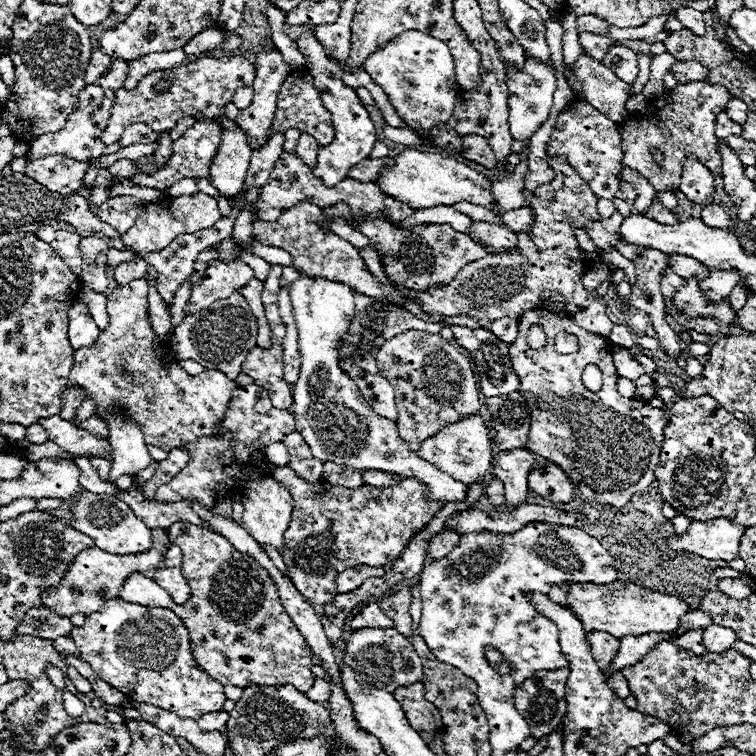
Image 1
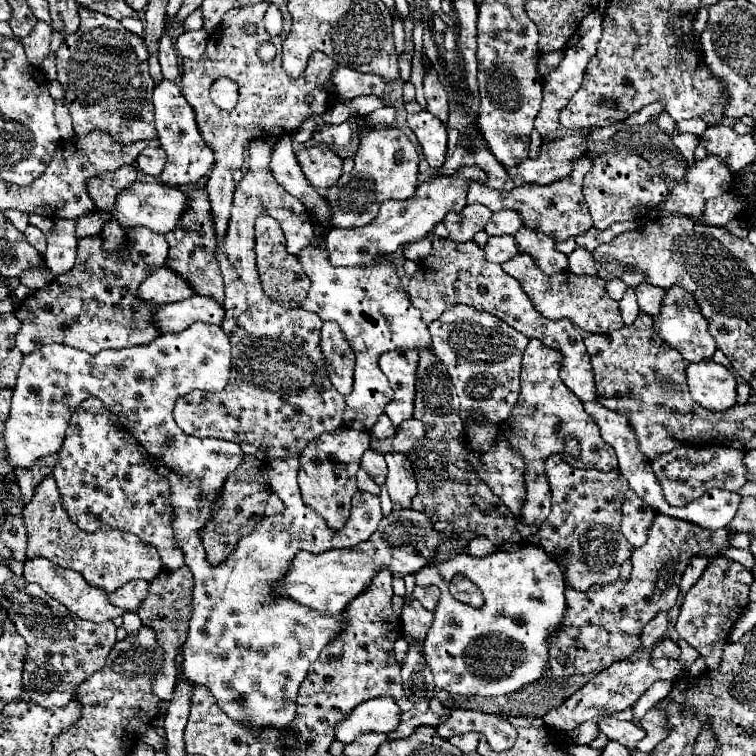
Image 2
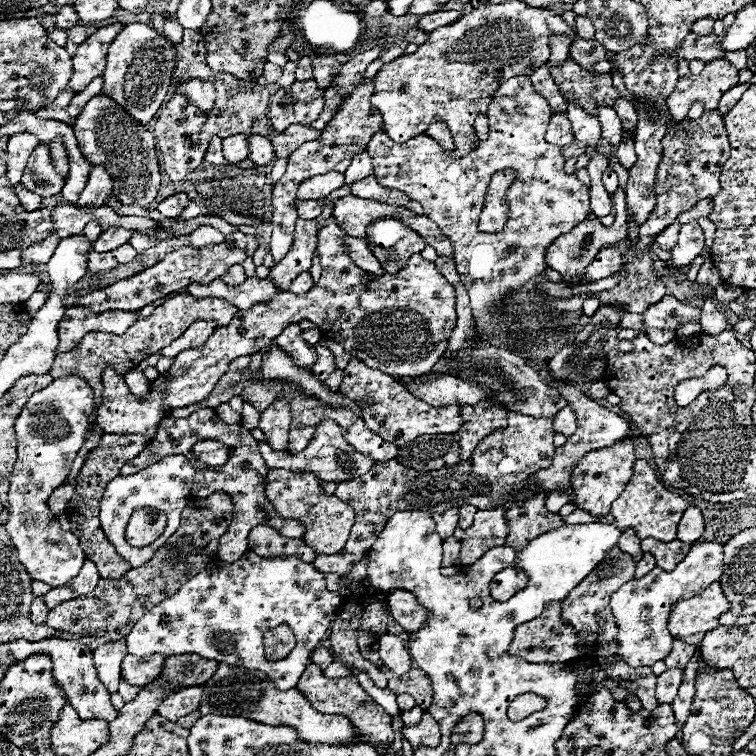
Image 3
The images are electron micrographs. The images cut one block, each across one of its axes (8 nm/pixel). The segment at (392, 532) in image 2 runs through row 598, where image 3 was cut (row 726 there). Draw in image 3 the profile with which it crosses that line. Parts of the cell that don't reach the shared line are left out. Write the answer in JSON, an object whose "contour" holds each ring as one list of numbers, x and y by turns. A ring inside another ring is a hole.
{"contour":[[224,662,218,664,218,672,202,684,202,700,200,700,200,714,218,714,218,716,242,716,262,724,286,724,298,730,300,738,312,744,342,744,342,742,360,742,356,736,350,720,346,716,332,716,316,712,310,702,292,688,290,692,278,692,272,680,258,670,246,670,238,666,228,666]]}

